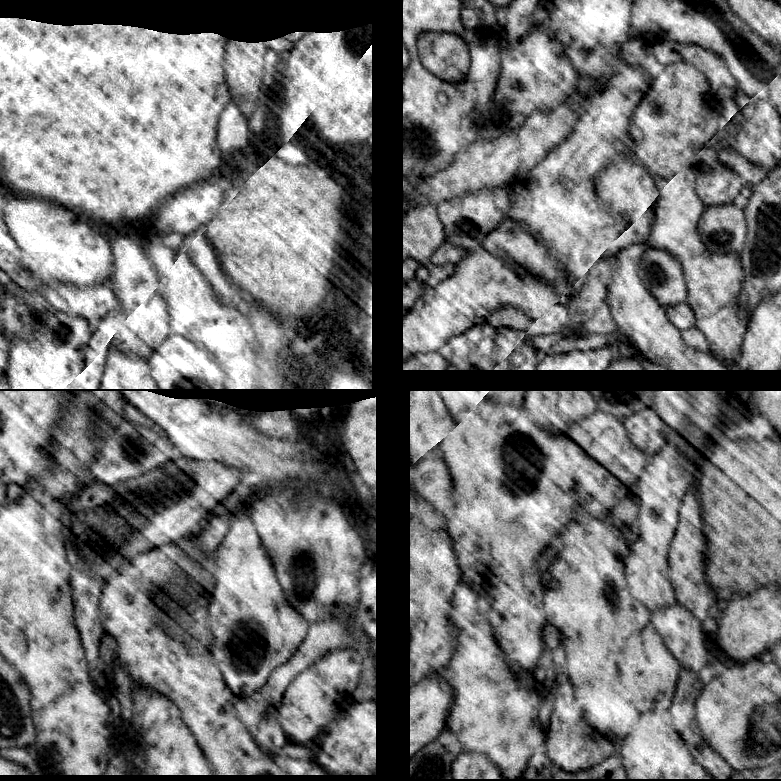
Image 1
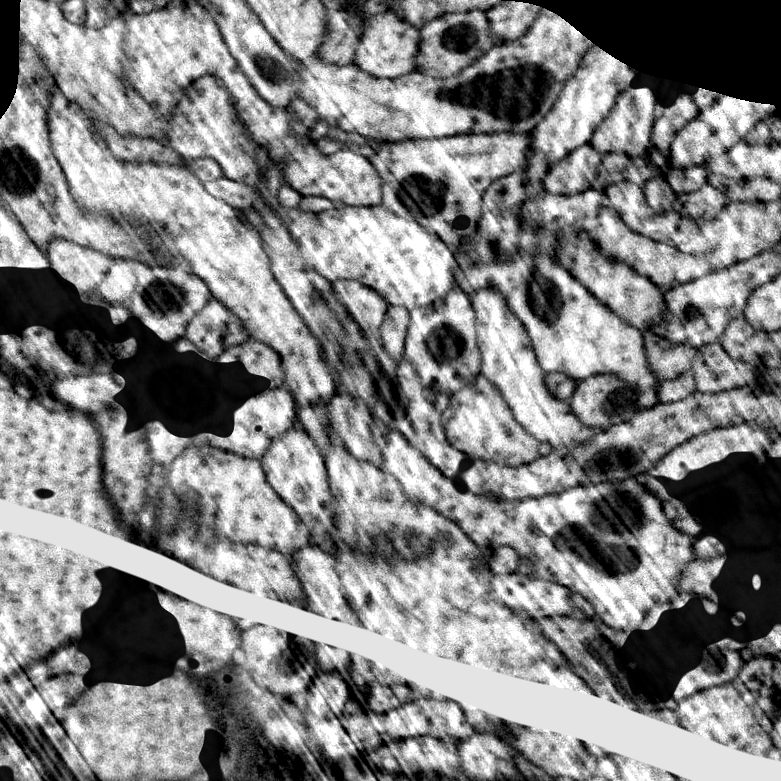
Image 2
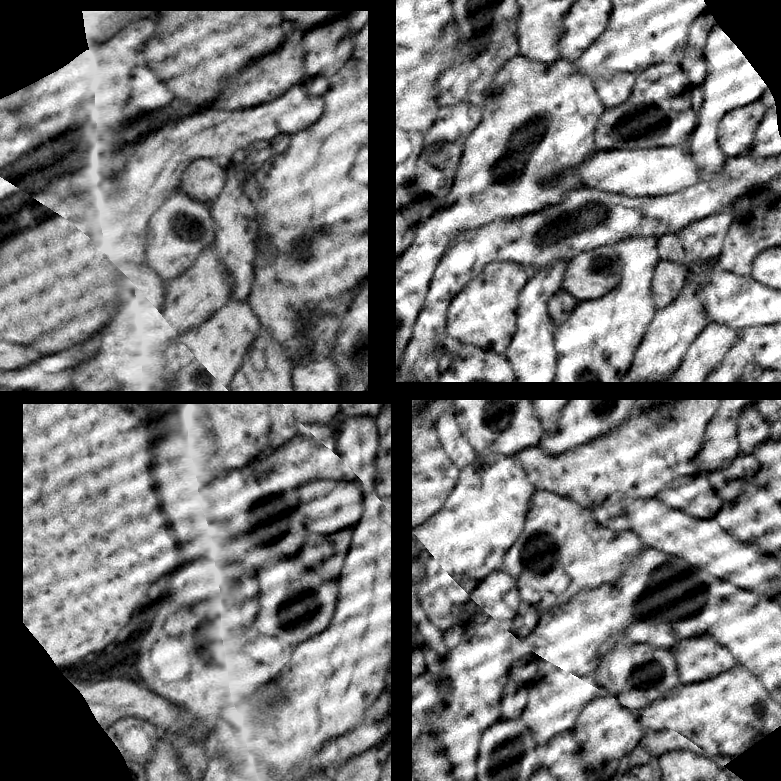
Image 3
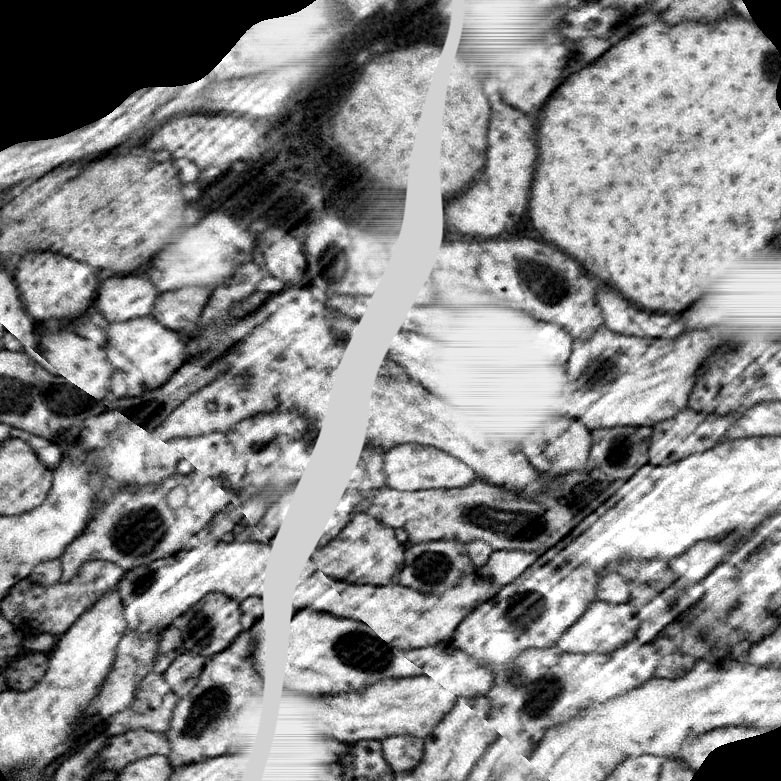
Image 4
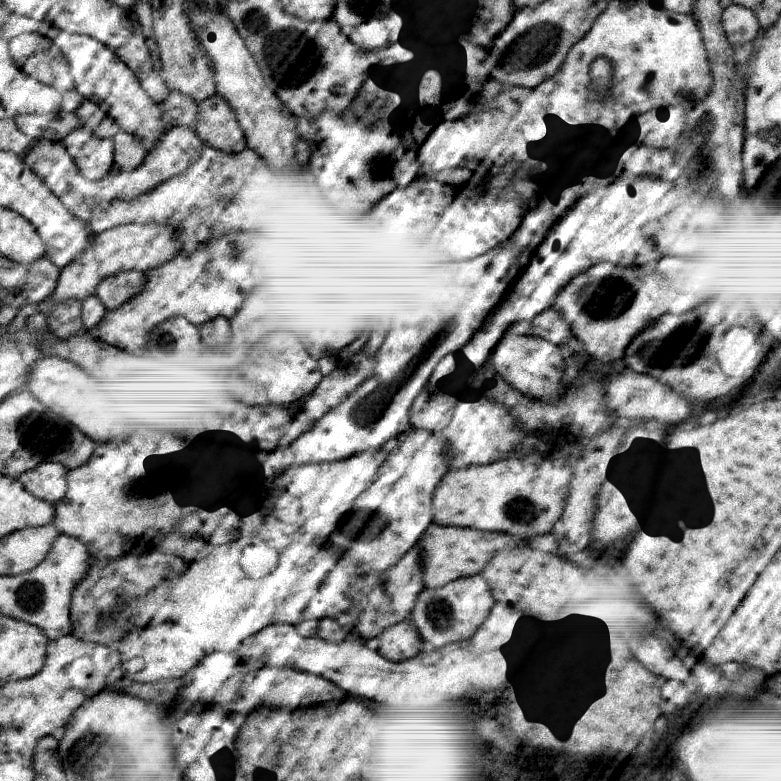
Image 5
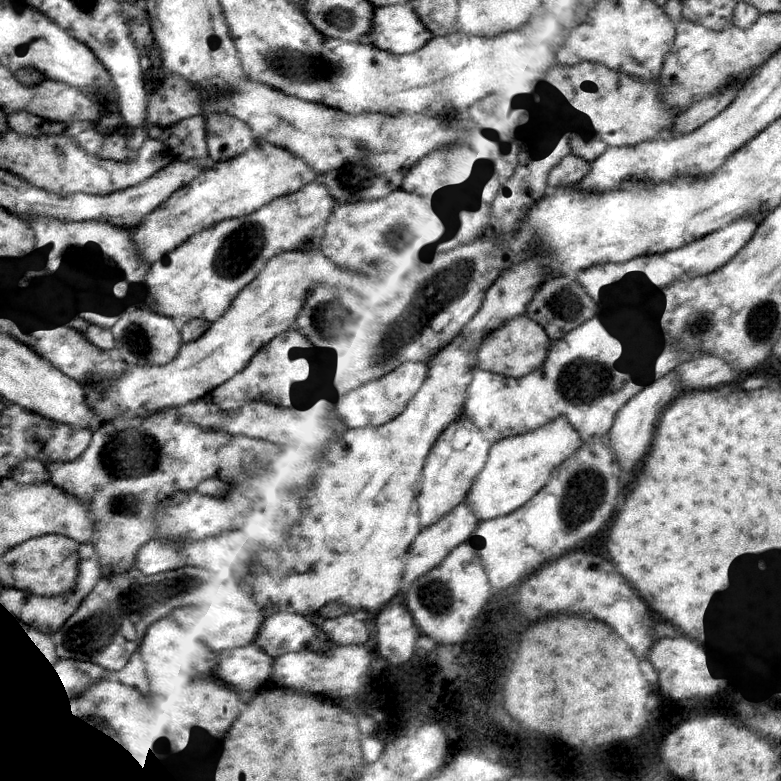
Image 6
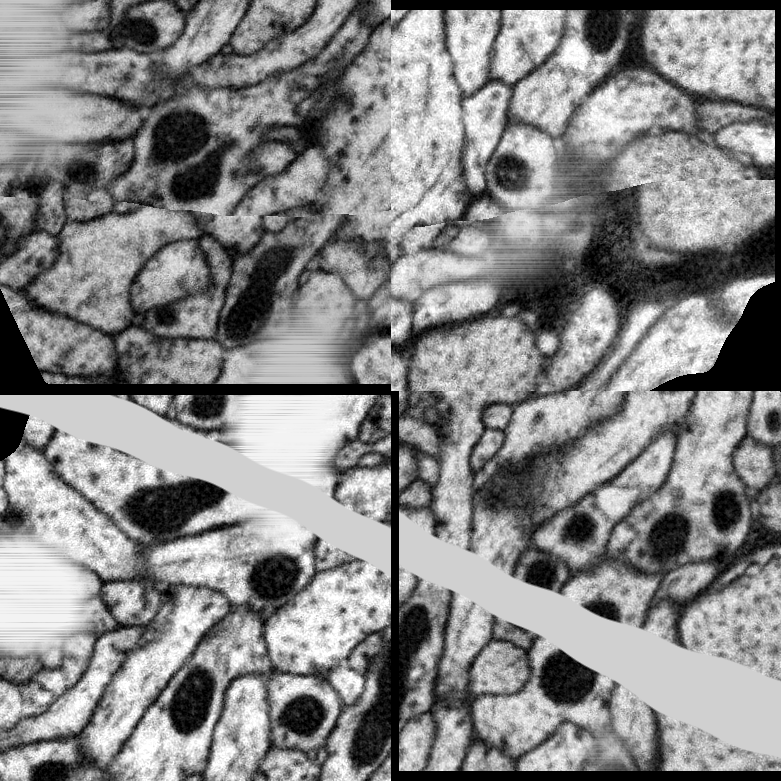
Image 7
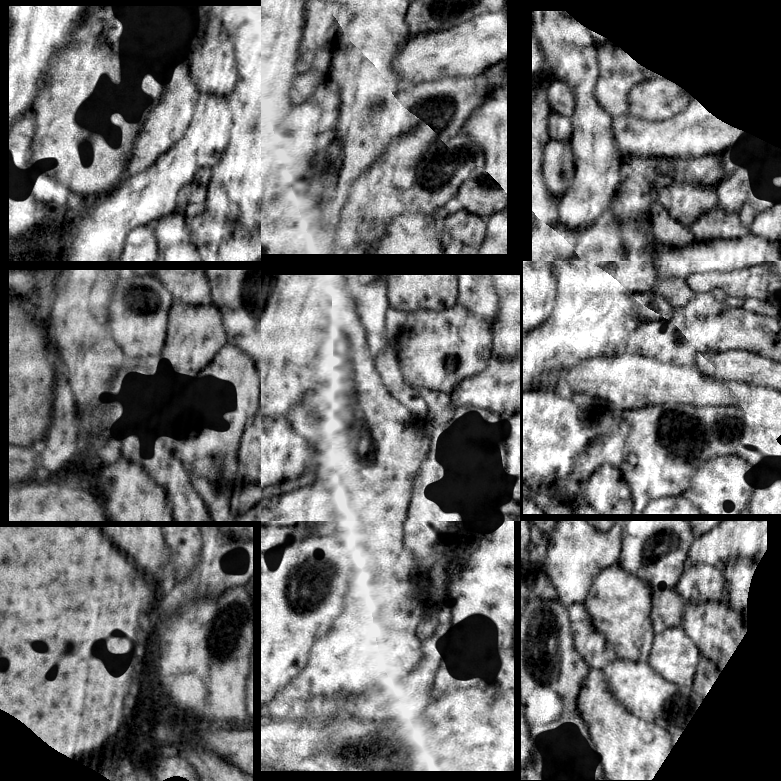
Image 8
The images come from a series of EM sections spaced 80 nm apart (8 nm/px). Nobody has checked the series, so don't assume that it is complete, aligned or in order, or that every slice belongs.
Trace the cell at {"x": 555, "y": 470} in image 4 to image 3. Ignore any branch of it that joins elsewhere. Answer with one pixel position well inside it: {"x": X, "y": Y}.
{"x": 326, "y": 506}

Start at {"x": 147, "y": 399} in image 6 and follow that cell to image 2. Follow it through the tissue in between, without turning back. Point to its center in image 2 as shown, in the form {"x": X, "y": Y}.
{"x": 505, "y": 356}

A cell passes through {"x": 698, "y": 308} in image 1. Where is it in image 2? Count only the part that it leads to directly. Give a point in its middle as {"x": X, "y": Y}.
{"x": 568, "y": 331}

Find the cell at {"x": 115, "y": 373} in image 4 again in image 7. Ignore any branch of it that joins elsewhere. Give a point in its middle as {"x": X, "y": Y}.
{"x": 363, "y": 270}

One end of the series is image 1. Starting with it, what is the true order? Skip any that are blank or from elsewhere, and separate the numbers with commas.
1, 8, 5, 3, 2, 7, 6, 4

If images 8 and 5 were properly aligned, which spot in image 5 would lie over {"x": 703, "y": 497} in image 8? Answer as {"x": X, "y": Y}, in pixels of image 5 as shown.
{"x": 329, "y": 7}

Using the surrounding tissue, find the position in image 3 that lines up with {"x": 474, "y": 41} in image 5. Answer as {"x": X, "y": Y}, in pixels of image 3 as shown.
{"x": 556, "y": 732}

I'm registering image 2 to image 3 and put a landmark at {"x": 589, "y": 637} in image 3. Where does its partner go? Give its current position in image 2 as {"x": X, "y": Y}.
{"x": 419, "y": 102}

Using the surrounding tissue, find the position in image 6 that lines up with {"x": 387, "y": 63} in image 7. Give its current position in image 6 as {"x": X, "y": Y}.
{"x": 354, "y": 463}

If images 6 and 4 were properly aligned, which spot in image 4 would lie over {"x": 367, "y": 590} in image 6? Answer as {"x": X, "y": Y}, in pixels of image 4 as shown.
{"x": 281, "y": 305}

